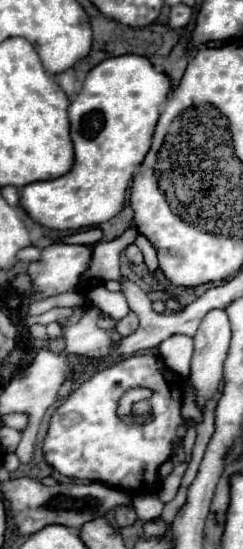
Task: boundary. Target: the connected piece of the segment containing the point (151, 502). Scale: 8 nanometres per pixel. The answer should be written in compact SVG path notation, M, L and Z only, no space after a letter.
M144 493L144 495L134 497L134 509L138 513L138 519L144 521L144 523L150 521L150 519L160 517L162 507L164 507L164 503L154 493Z

